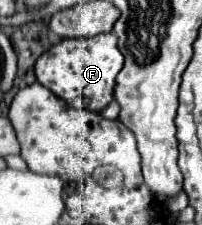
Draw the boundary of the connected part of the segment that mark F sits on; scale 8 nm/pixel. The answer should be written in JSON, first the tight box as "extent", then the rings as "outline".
{"extent":[35,33,123,113],"outline":[[[101,33],[87,39],[63,39],[45,51],[35,63],[35,75],[43,87],[53,91],[59,99],[95,113],[113,101],[115,77],[121,69],[123,55],[117,49],[117,39],[113,33]]]}

